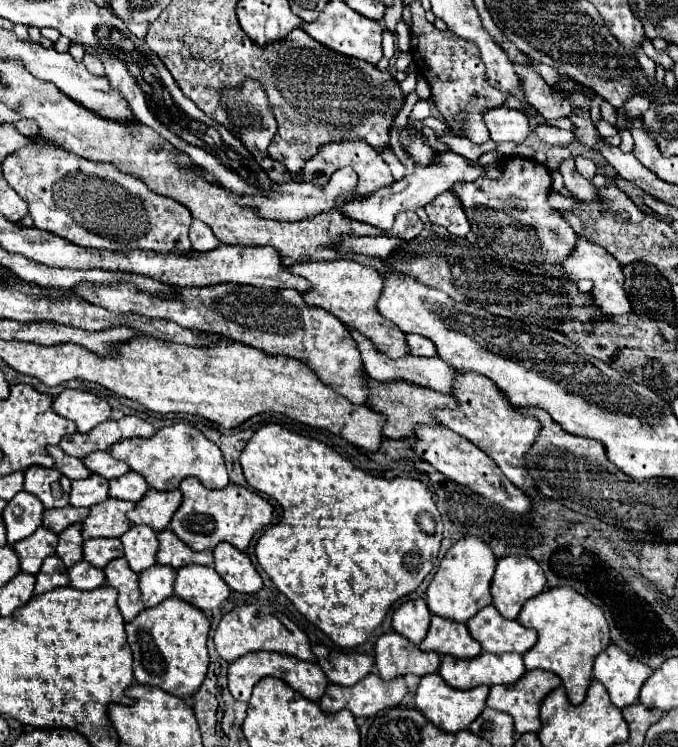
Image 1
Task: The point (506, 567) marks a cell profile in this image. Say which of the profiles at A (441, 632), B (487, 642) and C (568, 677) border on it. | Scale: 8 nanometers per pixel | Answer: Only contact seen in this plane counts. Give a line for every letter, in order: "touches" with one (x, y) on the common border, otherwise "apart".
A: apart
B: touches (501, 615)
C: touches (528, 600)

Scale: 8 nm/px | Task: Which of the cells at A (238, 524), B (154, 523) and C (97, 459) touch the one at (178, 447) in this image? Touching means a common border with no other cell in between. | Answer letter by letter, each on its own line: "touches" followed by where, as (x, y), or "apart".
A: touches (202, 483)
B: touches (163, 490)
C: touches (119, 459)

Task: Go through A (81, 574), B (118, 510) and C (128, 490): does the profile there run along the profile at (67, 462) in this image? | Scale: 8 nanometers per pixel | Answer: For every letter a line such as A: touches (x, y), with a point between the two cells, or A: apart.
A: apart
B: apart
C: apart

